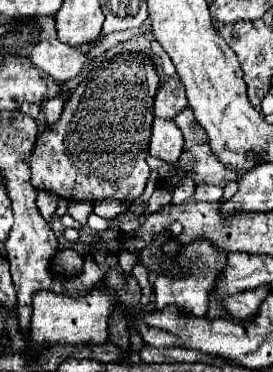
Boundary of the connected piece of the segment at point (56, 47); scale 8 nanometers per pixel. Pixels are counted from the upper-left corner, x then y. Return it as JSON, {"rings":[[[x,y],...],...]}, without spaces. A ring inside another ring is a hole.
{"rings":[[[58,39],[38,43],[32,49],[30,59],[36,67],[52,75],[52,79],[58,83],[78,77],[84,71],[84,67],[90,63],[86,53],[82,53],[80,49],[68,49]]]}

